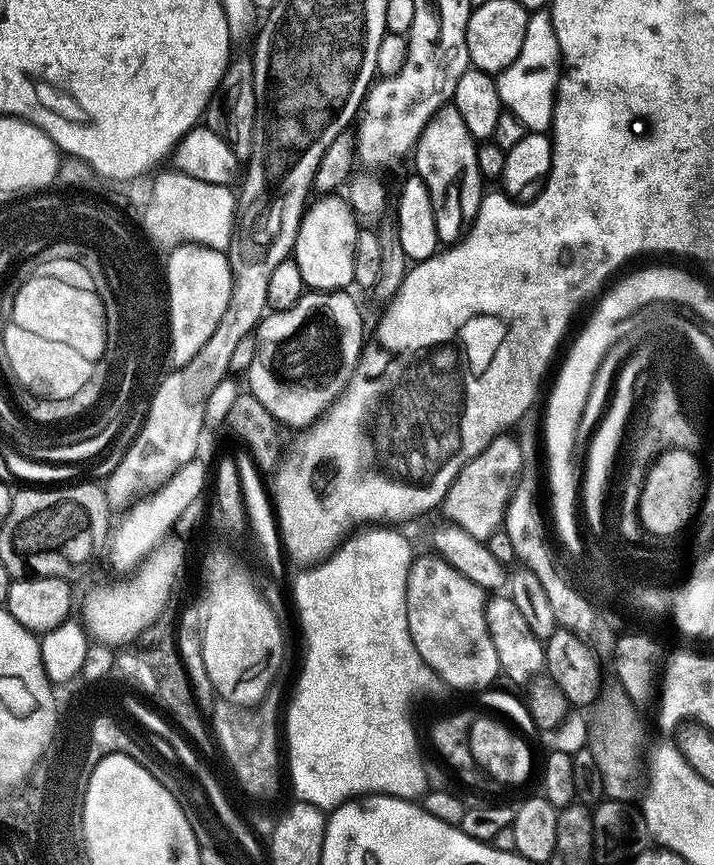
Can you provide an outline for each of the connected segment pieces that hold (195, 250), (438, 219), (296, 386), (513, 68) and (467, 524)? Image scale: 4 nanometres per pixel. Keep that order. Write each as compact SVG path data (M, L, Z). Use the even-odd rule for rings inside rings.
M177 244L168 254L166 283L167 291L172 295L175 357L181 368L206 346L206 338L210 338L218 322L222 322L232 293L232 271L225 253L201 244Z
M455 106L440 108L416 144L414 172L422 178L422 182L426 182L426 190L430 190L436 238L441 245L459 244L465 232L472 227L480 201L486 195L486 181L478 170L477 147L478 141L466 130L462 114L458 114Z
M315 290L305 291L302 298L285 312L269 311L264 319L260 321L255 333L256 353L254 362L247 368L248 378L247 391L285 429L302 428L307 429L316 423L328 408L341 394L344 393L354 370L360 361L360 354L366 347L364 340L364 316L356 305L356 300L344 290L334 292L318 292Z
M541 10L529 15L526 39L518 58L510 62L505 72L496 76L501 105L518 118L530 132L547 133L552 126L552 107L556 105L556 83L560 81L562 57L558 38L554 34L551 15Z
M512 434L496 436L473 460L466 462L454 478L450 490L444 495L442 511L451 523L457 524L466 534L488 541L501 531L508 514L508 500L524 472L524 448Z

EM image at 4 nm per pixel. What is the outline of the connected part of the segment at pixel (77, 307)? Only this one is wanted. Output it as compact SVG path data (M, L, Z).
M36 275L17 288L10 320L20 320L20 324L24 324L24 328L32 328L32 332L44 332L44 336L52 336L52 340L64 340L64 344L80 348L84 356L96 356L103 361L107 346L107 322L102 302L95 291L78 290L77 287L66 286L58 278Z

